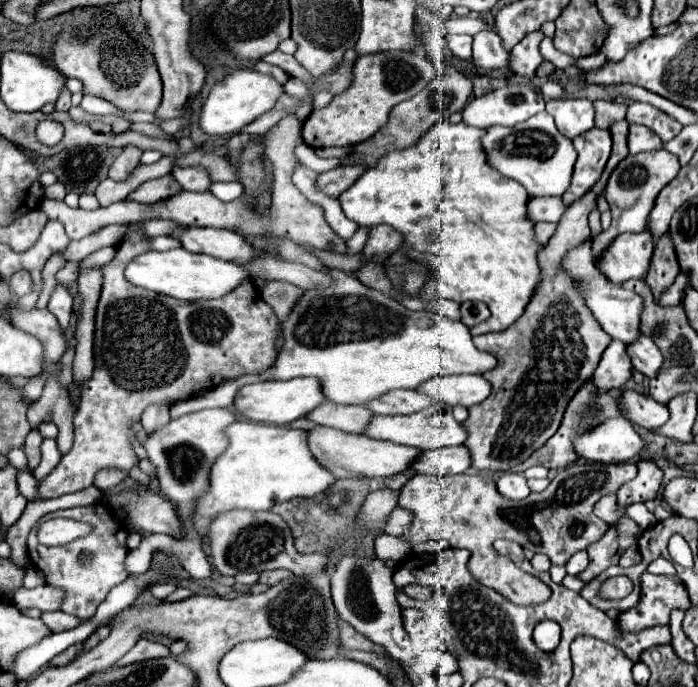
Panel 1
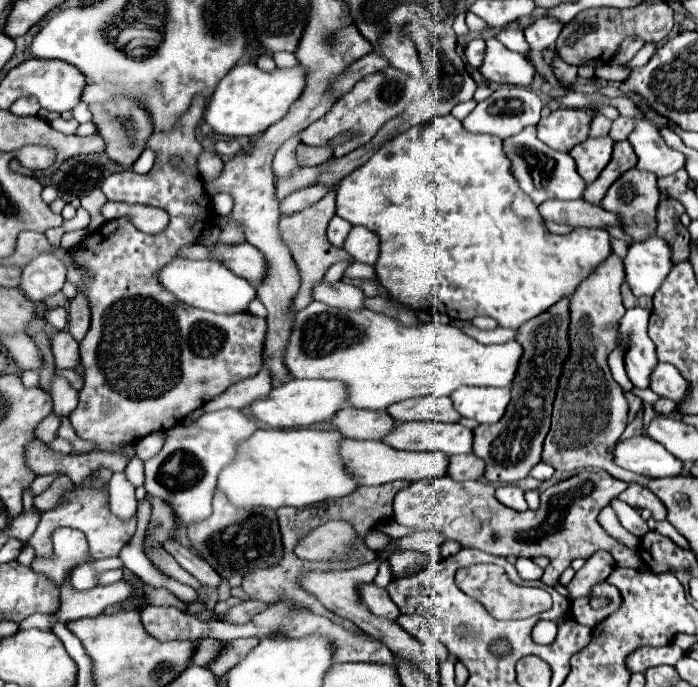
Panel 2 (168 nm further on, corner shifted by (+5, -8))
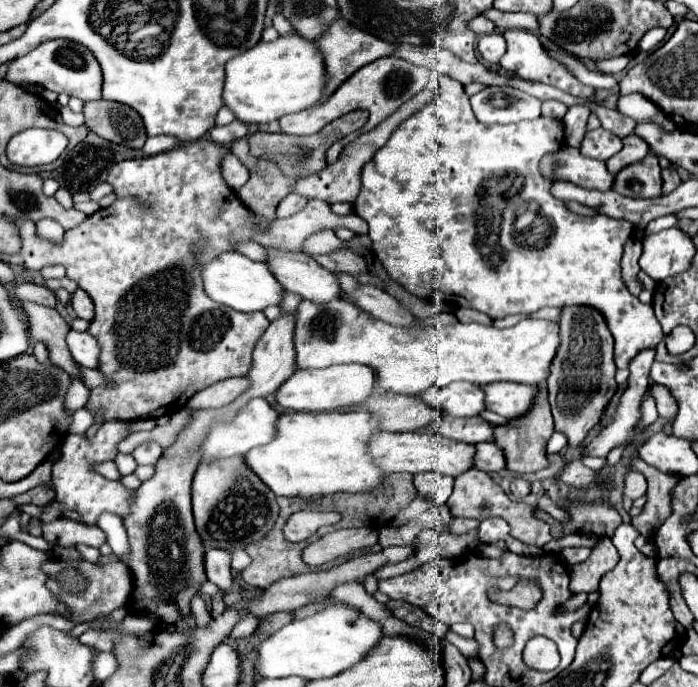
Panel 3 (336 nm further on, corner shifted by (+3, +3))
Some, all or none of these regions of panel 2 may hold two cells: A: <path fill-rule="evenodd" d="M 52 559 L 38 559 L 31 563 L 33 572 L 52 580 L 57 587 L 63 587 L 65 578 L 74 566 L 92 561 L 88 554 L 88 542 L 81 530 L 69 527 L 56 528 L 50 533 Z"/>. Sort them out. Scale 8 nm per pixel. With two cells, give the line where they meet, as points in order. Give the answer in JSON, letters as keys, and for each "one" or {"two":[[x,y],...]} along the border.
{"A":"one"}

